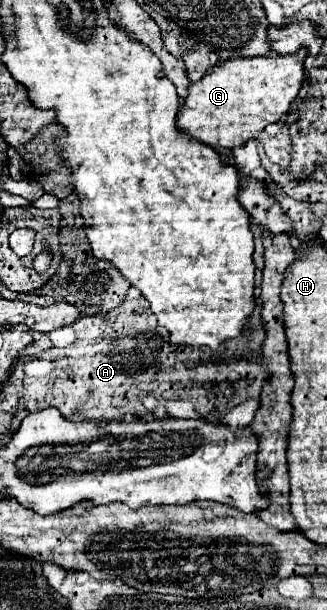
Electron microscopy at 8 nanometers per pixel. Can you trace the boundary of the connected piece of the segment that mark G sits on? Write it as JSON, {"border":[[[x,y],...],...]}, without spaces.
{"border":[[[305,49],[293,55],[229,59],[217,63],[201,81],[189,85],[189,95],[177,113],[177,129],[215,149],[233,149],[255,139],[269,123],[277,123],[297,97],[305,71]]]}

